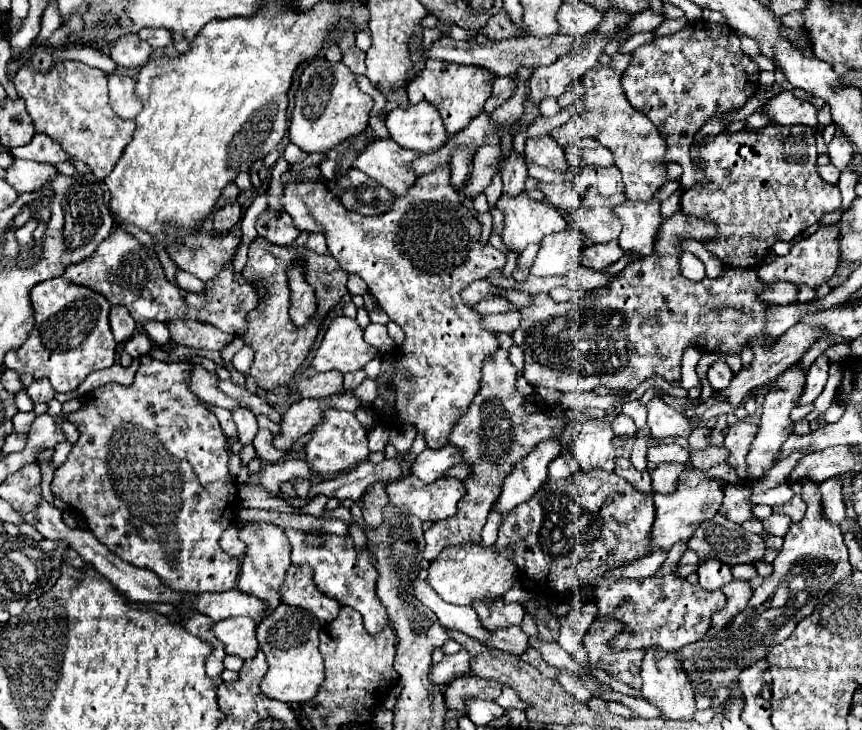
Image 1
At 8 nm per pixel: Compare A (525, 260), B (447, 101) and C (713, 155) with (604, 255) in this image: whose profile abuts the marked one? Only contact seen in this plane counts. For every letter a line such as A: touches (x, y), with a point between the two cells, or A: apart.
A: apart
B: apart
C: apart

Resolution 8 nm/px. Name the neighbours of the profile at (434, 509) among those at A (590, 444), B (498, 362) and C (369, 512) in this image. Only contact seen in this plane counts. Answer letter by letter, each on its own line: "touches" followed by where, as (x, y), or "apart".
A: apart
B: touches (458, 505)
C: touches (387, 495)

